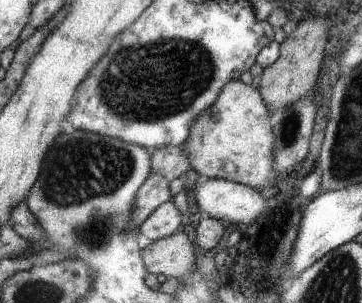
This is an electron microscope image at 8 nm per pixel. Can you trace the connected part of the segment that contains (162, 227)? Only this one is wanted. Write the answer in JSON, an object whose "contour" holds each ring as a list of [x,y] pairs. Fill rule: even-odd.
{"contour":[[[173,200],[158,206],[139,226],[139,231],[153,242],[162,239],[179,227],[182,216]]]}

